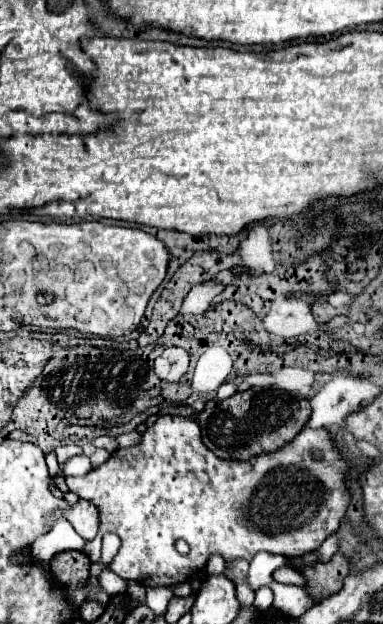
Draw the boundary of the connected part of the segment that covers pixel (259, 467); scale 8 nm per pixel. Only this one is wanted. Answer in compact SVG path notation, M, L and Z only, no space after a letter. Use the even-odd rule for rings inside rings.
M160 416L150 428L146 428L146 432L142 434L142 440L136 446L132 446L128 450L120 450L120 452L116 452L116 456L112 452L110 458L102 466L90 470L82 478L66 478L66 484L68 484L70 492L76 492L80 498L90 500L92 504L96 504L96 508L100 512L100 530L98 530L98 536L92 542L86 542L86 546L84 546L84 552L90 556L92 562L96 562L100 558L102 536L106 532L114 532L114 534L120 536L122 546L120 546L118 554L114 556L112 564L108 566L108 570L116 572L124 580L134 580L134 582L138 582L142 586L152 586L152 588L156 588L156 586L168 586L168 588L172 588L172 586L176 586L180 582L186 582L196 572L204 570L204 566L208 564L208 560L210 560L212 554L220 554L226 562L234 562L234 560L248 560L250 562L252 556L256 552L262 552L262 550L264 552L272 552L272 554L282 554L286 558L298 558L298 556L304 556L304 554L316 550L330 534L334 534L340 528L340 520L344 518L344 512L348 508L350 496L348 496L346 486L344 486L346 470L348 470L348 466L344 464L344 460L336 452L332 440L330 440L330 434L326 430L322 430L322 428L320 430L312 430L312 428L304 426L300 430L300 434L292 442L288 442L286 446L282 446L276 452L266 452L266 454L254 456L254 458L250 458L246 462L226 462L224 458L218 458L212 450L208 450L202 444L202 440L200 440L200 428L198 428L198 424L192 418L186 418L186 416ZM176 540L186 540L188 546L190 546L190 552L188 554L180 554L176 550L176 546L174 546Z

